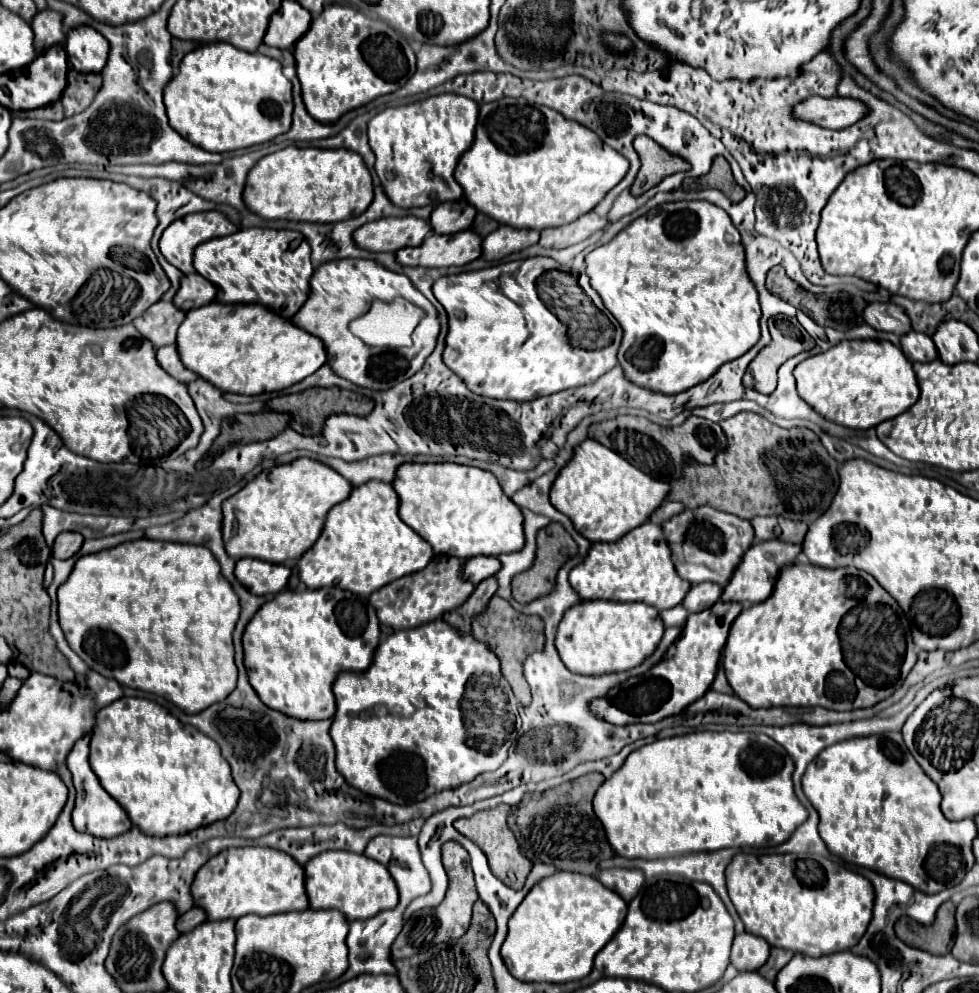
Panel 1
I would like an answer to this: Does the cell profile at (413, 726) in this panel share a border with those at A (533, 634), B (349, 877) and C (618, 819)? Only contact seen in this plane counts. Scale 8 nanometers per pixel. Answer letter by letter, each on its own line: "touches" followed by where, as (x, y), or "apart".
A: touches (498, 659)
B: apart
C: apart

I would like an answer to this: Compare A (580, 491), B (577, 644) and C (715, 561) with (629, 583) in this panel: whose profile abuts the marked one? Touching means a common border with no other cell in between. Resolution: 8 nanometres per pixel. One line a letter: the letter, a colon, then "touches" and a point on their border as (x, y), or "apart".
A: touches (622, 536)
B: touches (624, 602)
C: touches (671, 558)

